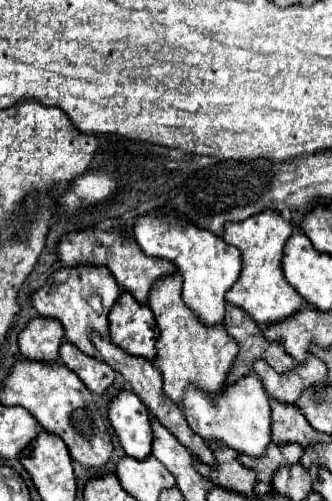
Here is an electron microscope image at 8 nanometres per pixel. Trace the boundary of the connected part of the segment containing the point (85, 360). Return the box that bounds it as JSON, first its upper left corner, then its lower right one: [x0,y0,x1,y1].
[60,342,114,394]

